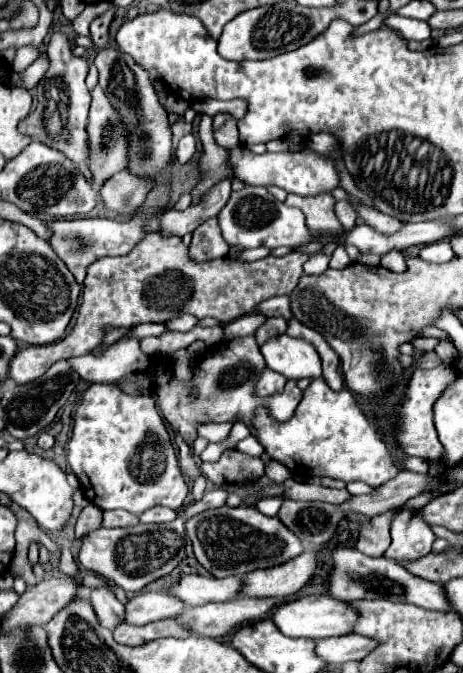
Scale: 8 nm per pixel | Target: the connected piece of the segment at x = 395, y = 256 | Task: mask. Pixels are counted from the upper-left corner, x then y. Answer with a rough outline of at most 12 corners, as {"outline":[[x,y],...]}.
{"outline":[[403,253],[381,256],[381,266],[396,273],[407,269]]}

